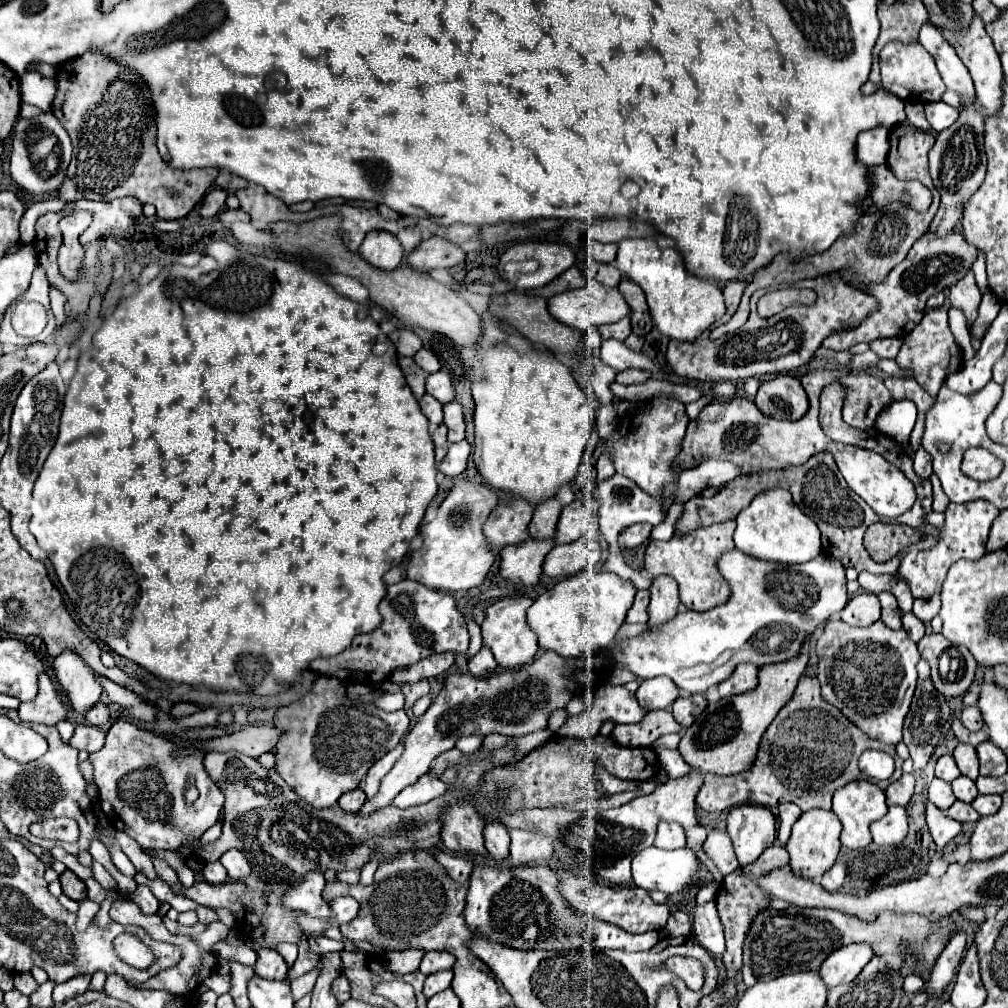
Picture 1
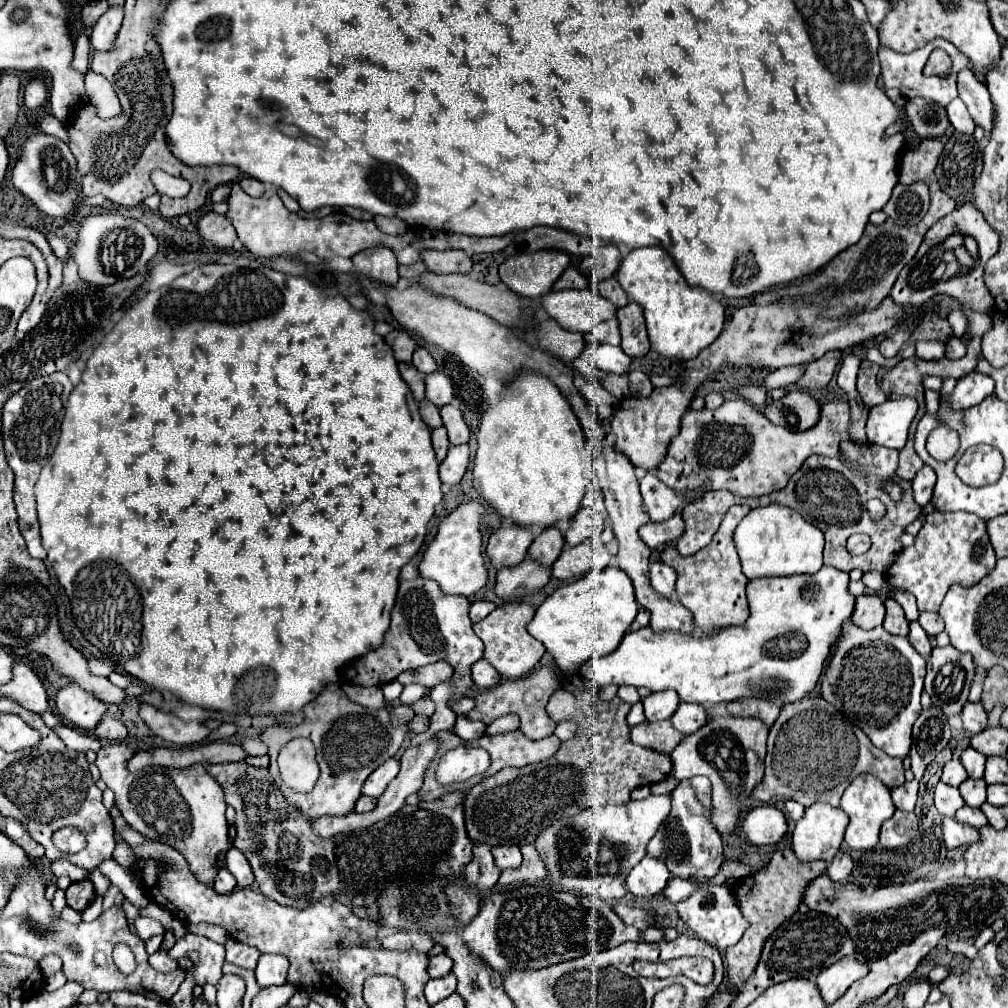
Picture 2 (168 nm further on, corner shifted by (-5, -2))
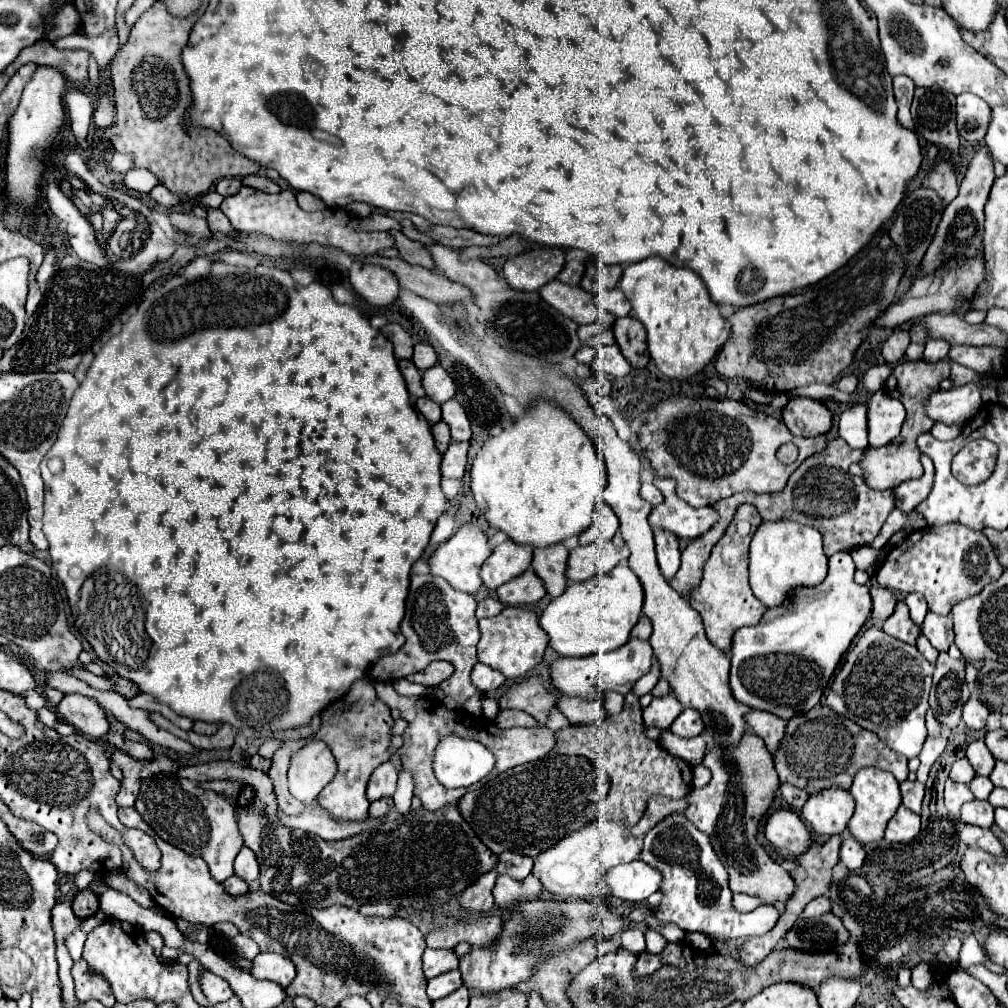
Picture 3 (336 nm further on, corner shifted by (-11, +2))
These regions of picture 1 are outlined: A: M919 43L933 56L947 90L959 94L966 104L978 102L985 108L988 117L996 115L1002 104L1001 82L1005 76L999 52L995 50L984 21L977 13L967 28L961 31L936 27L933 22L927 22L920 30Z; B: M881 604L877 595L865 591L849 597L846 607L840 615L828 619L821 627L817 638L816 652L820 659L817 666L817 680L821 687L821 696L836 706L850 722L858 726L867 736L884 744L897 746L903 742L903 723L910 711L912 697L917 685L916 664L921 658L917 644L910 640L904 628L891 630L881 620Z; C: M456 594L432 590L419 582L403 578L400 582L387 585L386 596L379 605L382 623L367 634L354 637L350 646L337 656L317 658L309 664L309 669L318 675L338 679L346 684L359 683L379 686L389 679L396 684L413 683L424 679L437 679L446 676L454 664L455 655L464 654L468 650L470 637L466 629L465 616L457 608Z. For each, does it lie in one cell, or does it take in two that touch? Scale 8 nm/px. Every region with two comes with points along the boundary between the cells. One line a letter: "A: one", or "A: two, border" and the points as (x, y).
A: two, border (939, 27), (941, 36), (969, 72), (974, 86), (976, 101)
B: two, border (839, 615), (847, 623), (856, 626), (870, 625), (878, 620)
C: two, border (455, 654), (449, 651), (433, 653), (410, 665), (395, 668), (390, 673), (389, 678)

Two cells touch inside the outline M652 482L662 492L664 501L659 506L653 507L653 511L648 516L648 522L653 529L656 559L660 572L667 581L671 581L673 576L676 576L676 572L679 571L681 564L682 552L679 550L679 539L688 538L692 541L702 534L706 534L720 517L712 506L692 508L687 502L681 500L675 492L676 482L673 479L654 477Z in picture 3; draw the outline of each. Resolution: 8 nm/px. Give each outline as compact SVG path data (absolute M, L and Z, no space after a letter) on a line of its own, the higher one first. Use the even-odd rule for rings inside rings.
M654 477L652 482L662 492L664 501L659 506L654 506L649 514L650 526L670 530L678 538L692 541L706 534L720 519L717 510L712 506L692 508L681 500L675 492L676 482L673 479Z
M652 527L654 534L654 544L656 559L662 576L667 581L671 581L681 564L681 554L679 550L679 539L674 532Z

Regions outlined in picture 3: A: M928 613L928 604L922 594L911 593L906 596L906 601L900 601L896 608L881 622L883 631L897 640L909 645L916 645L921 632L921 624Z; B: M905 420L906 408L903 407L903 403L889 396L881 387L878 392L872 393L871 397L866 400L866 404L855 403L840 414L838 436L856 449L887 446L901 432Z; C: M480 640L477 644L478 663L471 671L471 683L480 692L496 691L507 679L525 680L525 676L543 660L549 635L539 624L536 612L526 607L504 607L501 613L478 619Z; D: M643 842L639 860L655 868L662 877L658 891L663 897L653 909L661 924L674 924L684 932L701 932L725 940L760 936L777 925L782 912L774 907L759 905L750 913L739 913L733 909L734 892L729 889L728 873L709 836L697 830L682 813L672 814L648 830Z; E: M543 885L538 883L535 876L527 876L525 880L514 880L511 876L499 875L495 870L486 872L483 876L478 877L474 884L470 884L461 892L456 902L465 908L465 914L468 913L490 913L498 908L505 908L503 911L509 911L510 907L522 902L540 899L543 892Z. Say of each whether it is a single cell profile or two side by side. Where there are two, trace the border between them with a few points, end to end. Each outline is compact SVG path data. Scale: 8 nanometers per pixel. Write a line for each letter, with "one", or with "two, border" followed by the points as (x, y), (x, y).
A: two, border (906, 601), (909, 616), (919, 627)
B: two, border (866, 404), (867, 442), (869, 445)
C: two, border (478, 663), (484, 663), (496, 669), (506, 679)
D: one
E: two, border (500, 875), (495, 880), (491, 890), (495, 909)

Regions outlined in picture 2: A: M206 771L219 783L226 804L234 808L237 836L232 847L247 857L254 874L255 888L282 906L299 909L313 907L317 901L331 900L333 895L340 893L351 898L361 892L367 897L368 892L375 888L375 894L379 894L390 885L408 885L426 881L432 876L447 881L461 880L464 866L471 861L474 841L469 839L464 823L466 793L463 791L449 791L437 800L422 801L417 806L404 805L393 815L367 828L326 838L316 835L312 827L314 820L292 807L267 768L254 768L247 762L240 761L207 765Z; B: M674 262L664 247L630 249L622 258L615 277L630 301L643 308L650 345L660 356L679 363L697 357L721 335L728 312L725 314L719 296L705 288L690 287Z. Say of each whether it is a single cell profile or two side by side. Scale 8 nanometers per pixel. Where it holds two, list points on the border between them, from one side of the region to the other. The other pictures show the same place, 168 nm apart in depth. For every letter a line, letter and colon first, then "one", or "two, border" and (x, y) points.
A: one
B: one

